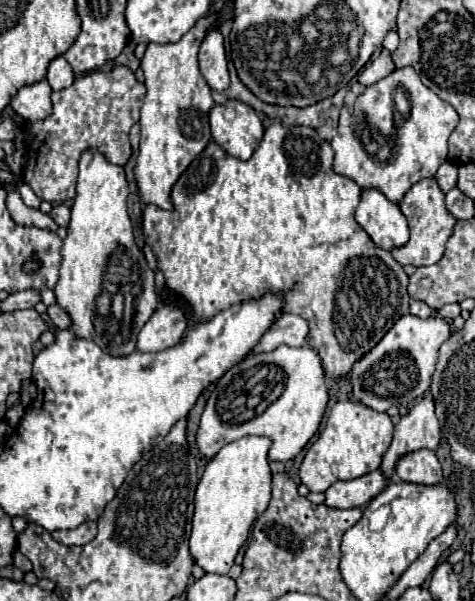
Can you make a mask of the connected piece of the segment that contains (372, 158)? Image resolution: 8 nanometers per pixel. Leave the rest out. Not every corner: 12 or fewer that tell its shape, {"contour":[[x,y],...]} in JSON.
{"contour":[[410,66],[342,106],[334,172],[400,202],[456,110]]}

